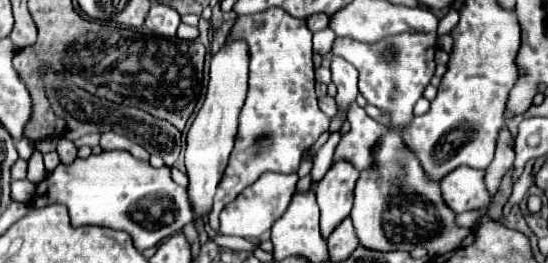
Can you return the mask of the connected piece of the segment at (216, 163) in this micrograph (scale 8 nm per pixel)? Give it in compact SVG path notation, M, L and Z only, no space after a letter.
M228 40L210 60L210 82L206 100L188 130L188 146L186 146L186 172L190 178L188 196L196 216L200 218L210 212L214 192L228 164L228 156L232 152L236 138L238 114L246 98L246 88L248 88L248 46L242 40Z

